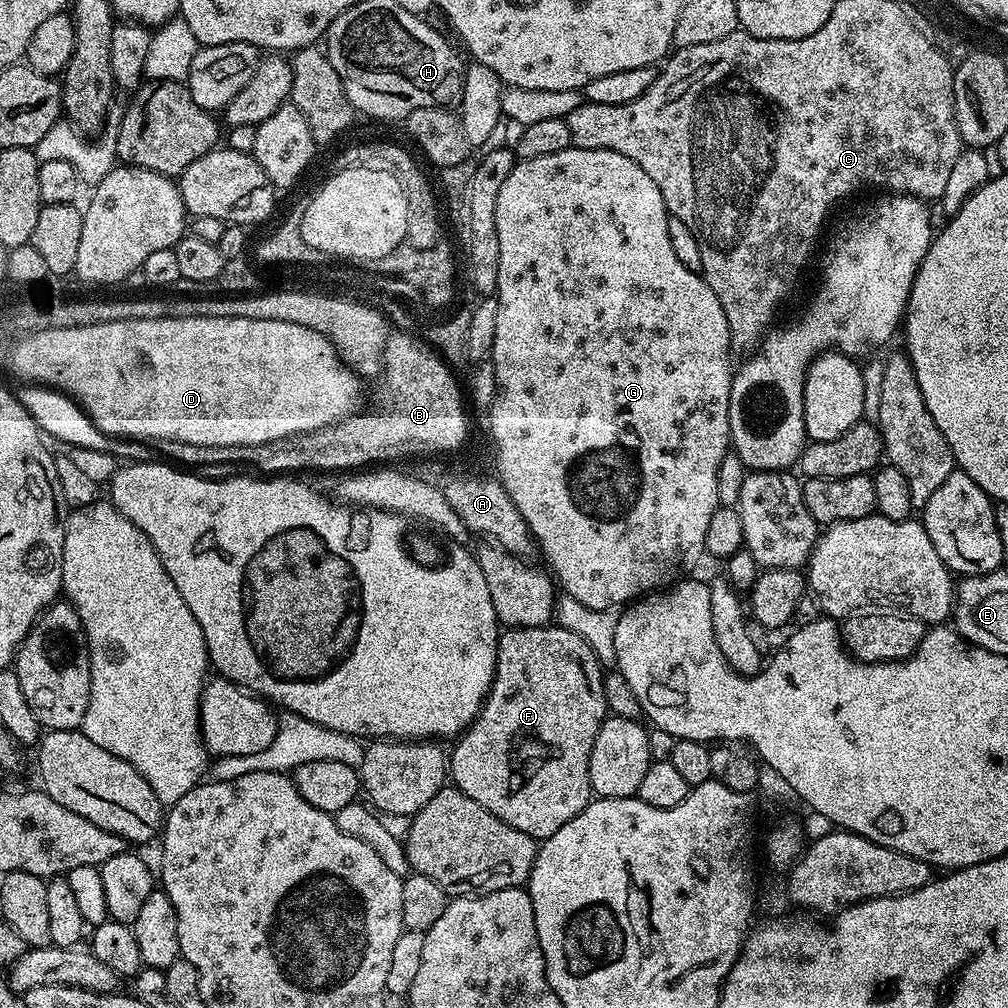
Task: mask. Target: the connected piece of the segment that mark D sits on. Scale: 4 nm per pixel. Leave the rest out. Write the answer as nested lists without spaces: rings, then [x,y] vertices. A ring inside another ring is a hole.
[[[163,316],[162,318],[138,318],[137,320],[115,320],[114,322],[102,322],[94,326],[74,326],[72,329],[44,329],[41,332],[31,332],[28,335],[21,335],[15,341],[17,343],[12,348],[12,368],[21,376],[21,381],[35,382],[37,385],[47,386],[55,389],[57,392],[64,393],[71,400],[75,400],[77,404],[83,408],[85,414],[92,419],[108,436],[123,437],[129,440],[138,440],[145,442],[161,442],[170,440],[174,443],[193,444],[211,444],[214,448],[257,448],[263,444],[279,444],[287,442],[293,438],[304,438],[309,434],[323,432],[337,424],[341,420],[347,420],[361,407],[360,404],[360,383],[361,377],[355,374],[351,367],[344,363],[340,358],[340,353],[336,351],[335,344],[331,344],[326,337],[323,336],[318,329],[310,330],[306,326],[298,326],[294,322],[286,322],[285,320],[267,320],[266,318],[238,318],[237,316]]]

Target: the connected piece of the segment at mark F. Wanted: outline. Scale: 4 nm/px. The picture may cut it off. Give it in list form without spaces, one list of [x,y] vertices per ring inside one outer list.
[[[559,626],[546,628],[510,628],[499,633],[496,642],[496,673],[492,675],[492,689],[488,691],[488,697],[480,707],[480,713],[476,715],[469,728],[461,732],[456,744],[450,748],[450,780],[462,794],[474,798],[482,810],[490,810],[494,818],[506,822],[506,826],[514,826],[514,830],[522,830],[522,834],[530,834],[537,842],[543,842],[550,834],[562,830],[570,818],[574,818],[587,804],[591,804],[594,793],[590,786],[590,750],[594,746],[594,738],[598,738],[598,730],[602,722],[609,715],[606,706],[606,694],[604,693],[604,677],[600,660],[578,638],[578,634],[570,634],[570,630]]]

